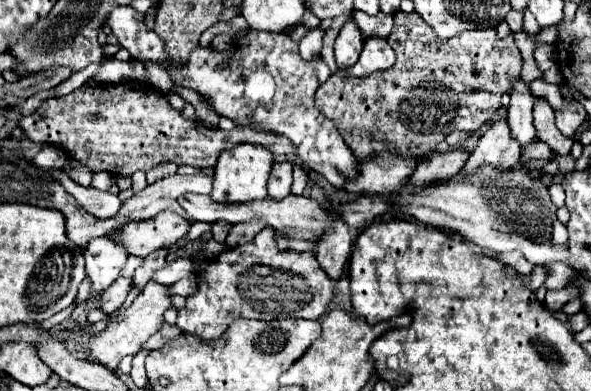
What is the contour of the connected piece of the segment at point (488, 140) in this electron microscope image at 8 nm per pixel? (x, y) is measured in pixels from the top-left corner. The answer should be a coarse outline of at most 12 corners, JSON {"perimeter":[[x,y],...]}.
{"perimeter":[[501,117],[479,139],[463,175],[483,163],[519,165],[521,147]]}

